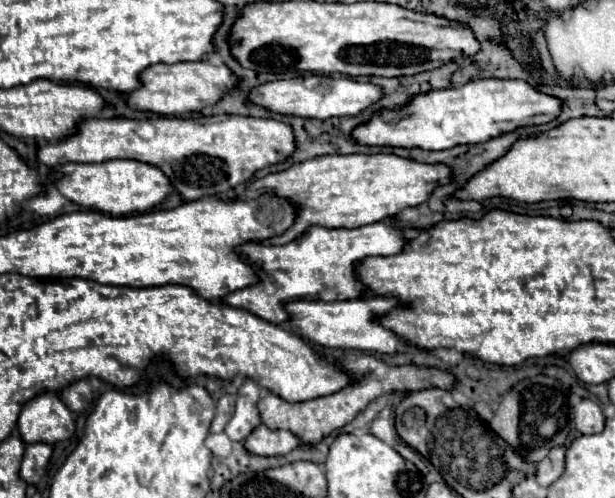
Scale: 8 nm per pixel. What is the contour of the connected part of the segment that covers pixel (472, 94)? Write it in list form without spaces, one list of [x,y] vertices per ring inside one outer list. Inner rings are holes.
[[[479,79],[479,81],[469,81],[457,89],[433,89],[433,93],[421,93],[421,97],[413,97],[413,101],[405,103],[399,109],[381,109],[369,121],[357,125],[349,137],[353,137],[353,141],[357,141],[359,145],[371,145],[371,147],[405,147],[405,149],[419,147],[419,149],[441,151],[465,143],[483,143],[501,133],[513,131],[515,127],[547,123],[559,115],[559,107],[561,107],[559,99],[535,91],[525,81]]]

